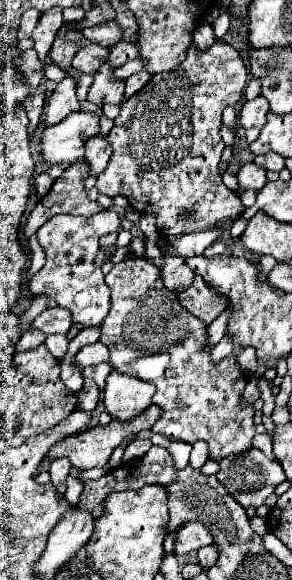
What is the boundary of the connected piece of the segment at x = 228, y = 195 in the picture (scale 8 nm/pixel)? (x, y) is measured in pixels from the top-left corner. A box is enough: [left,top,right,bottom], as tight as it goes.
[96,40,246,238]

